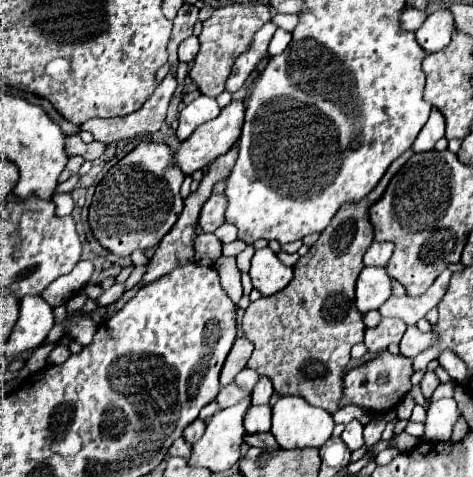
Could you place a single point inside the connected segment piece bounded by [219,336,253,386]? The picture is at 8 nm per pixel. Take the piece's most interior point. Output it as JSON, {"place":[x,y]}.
{"place":[237,360]}

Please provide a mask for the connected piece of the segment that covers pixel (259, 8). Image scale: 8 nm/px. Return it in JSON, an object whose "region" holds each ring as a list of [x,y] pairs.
{"region":[[[248,2],[231,4],[217,8],[209,20],[203,22],[203,32],[199,36],[201,50],[193,62],[189,76],[197,84],[199,92],[205,96],[219,96],[225,90],[225,80],[231,72],[233,62],[245,50],[249,50],[249,42],[253,42],[253,34],[269,21],[269,7],[261,3]]]}

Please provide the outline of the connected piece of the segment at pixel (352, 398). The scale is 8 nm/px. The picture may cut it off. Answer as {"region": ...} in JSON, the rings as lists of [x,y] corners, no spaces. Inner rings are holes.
{"region":[[[381,352],[377,358],[351,368],[343,376],[343,396],[339,402],[339,408],[347,404],[355,404],[373,412],[387,412],[395,408],[401,398],[411,390],[411,376],[413,376],[413,360],[405,358],[403,354],[391,354]]]}

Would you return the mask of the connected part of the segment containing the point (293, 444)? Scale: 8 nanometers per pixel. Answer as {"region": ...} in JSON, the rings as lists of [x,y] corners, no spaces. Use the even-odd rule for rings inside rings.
{"region":[[[283,396],[273,406],[271,432],[285,450],[321,448],[331,438],[333,426],[329,412],[311,406],[301,396]]]}

